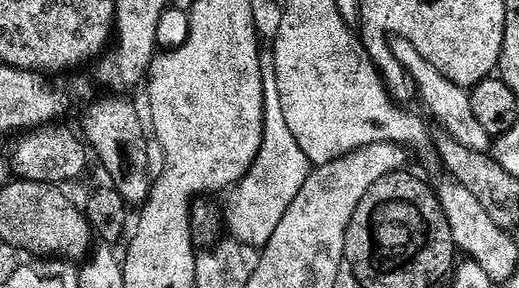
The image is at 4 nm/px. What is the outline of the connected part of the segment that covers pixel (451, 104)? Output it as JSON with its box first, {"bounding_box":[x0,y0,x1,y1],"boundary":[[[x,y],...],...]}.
{"bounding_box":[391,38,490,154],"boundary":[[[395,38],[391,42],[392,55],[404,65],[404,72],[414,82],[418,93],[424,96],[430,112],[436,116],[436,125],[445,129],[462,147],[473,149],[475,153],[487,154],[490,149],[490,138],[486,131],[482,131],[482,123],[474,119],[470,104],[470,93],[465,86],[455,85],[448,78],[441,76],[428,61],[418,55],[418,51],[406,39]]]}

